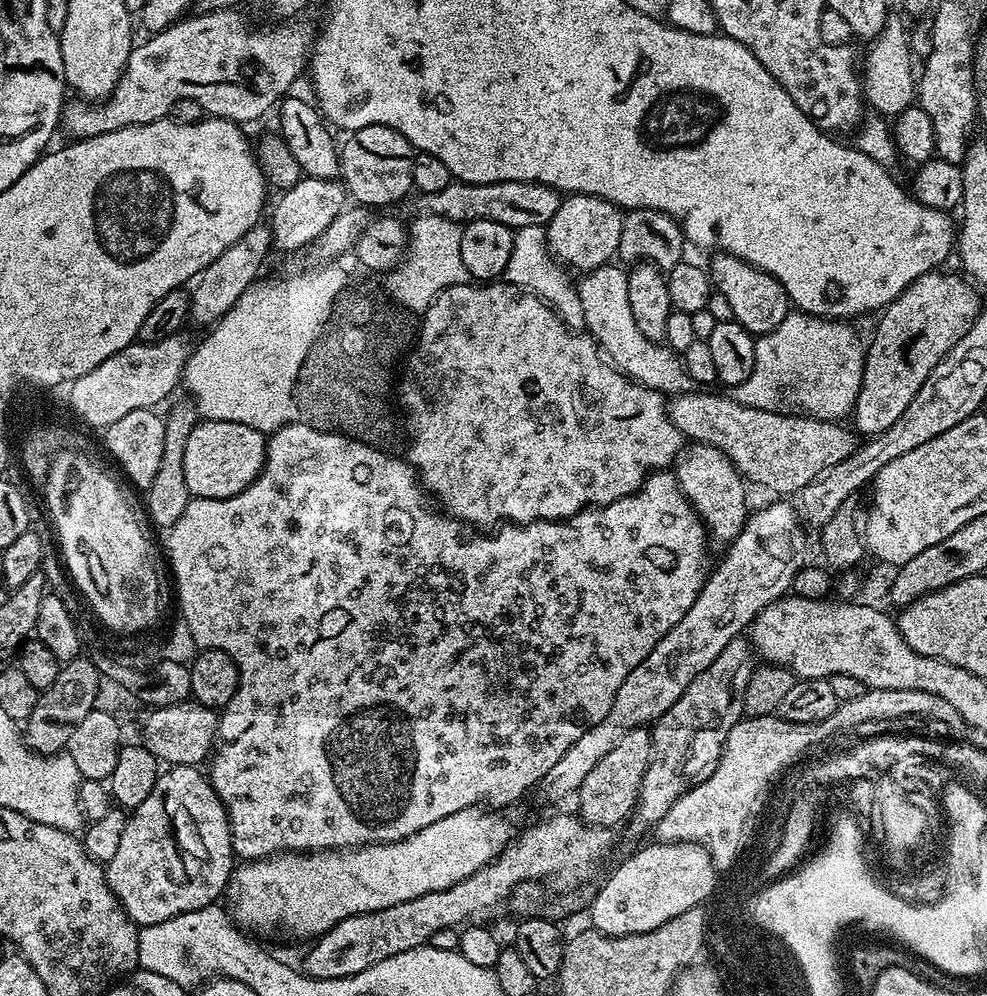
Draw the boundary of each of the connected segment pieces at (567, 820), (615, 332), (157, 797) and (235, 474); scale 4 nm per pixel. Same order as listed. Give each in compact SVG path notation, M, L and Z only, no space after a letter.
M576 814L552 816L541 824L532 824L508 843L495 860L470 874L470 878L446 890L422 894L422 898L398 902L398 906L386 906L386 910L374 910L338 922L311 945L313 948L304 960L303 971L315 980L337 980L362 974L362 970L394 954L425 947L431 935L442 927L487 921L487 916L509 903L512 892L520 884L541 882L551 876L560 880L588 880L607 858L612 848L612 835L609 829L595 828Z
M609 262L583 273L579 279L576 293L582 301L584 328L587 335L600 345L605 357L629 380L656 392L679 394L689 391L690 381L684 373L681 357L663 343L646 338L646 334L642 334L634 323L634 314L630 314L630 298L626 294L628 272L619 263Z
M171 765L156 780L150 796L131 811L117 853L105 865L111 892L139 927L158 924L176 915L217 903L225 893L236 864L228 812L212 783L195 765Z
M201 419L194 426L194 430L190 430L190 438L186 438L186 454L182 454L182 471L186 473L189 497L198 500L221 500L246 490L264 468L267 449L268 441L265 433L254 430L250 426L242 426L242 422Z

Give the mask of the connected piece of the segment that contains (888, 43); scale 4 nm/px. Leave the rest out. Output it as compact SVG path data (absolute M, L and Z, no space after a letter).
M890 10L886 18L886 26L880 35L871 43L871 48L862 64L861 84L867 105L879 115L895 118L913 105L918 86L916 76L912 74L912 58L910 56L910 42L904 28L903 13Z

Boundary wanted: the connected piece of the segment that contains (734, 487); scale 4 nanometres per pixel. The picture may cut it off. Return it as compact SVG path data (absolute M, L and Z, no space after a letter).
M693 443L691 446L685 447L674 465L674 475L676 483L680 485L682 494L692 503L693 510L699 514L700 521L704 523L709 537L715 543L717 540L721 546L727 546L732 543L732 540L738 538L739 532L743 529L744 523L747 522L750 515L748 492L744 489L746 487L744 477L730 462L730 458L726 458L726 454L722 454L722 450L718 450L713 444Z

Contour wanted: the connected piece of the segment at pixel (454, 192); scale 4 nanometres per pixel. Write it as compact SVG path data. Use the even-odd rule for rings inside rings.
M453 182L441 192L425 192L419 197L421 213L430 216L445 216L457 222L469 220L489 220L502 222L507 228L522 226L547 226L550 218L558 214L562 199L556 189L538 182L486 182L466 184Z

